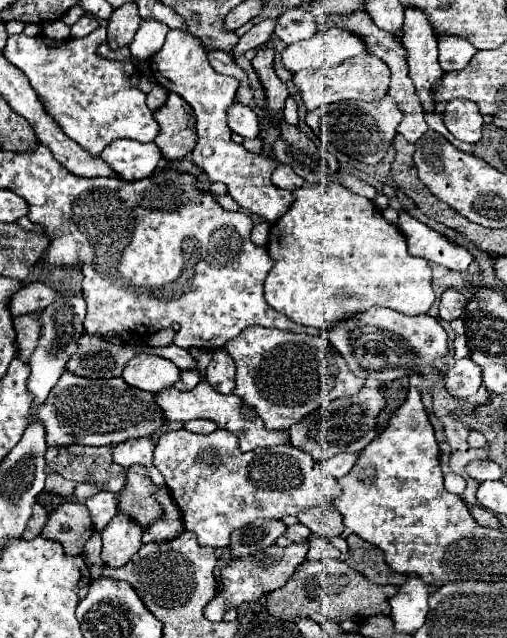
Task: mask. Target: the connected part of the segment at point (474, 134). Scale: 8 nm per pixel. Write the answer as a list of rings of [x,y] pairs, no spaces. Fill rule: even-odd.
[[[452,100],[446,102],[442,112],[444,126],[462,142],[478,142],[482,136],[482,114],[478,106],[468,100]]]

